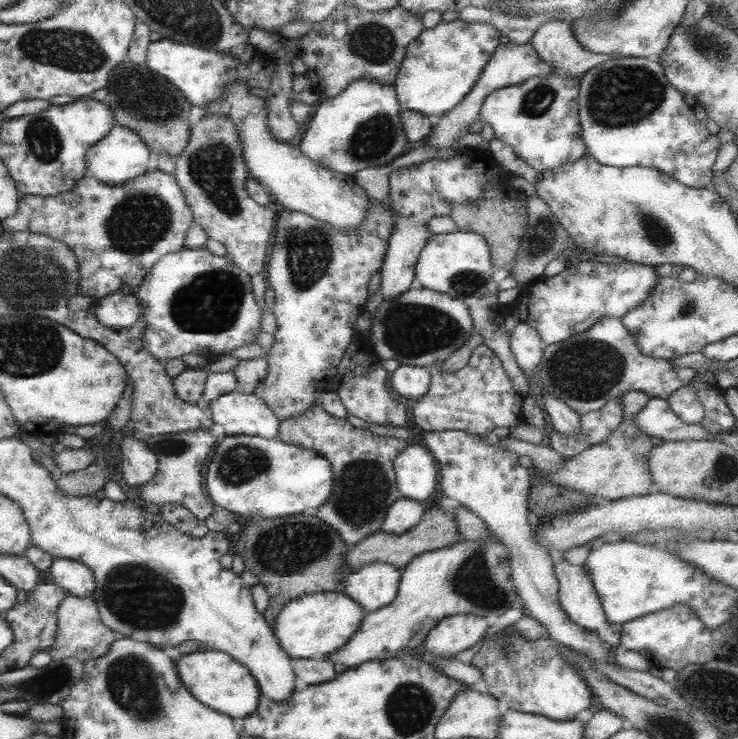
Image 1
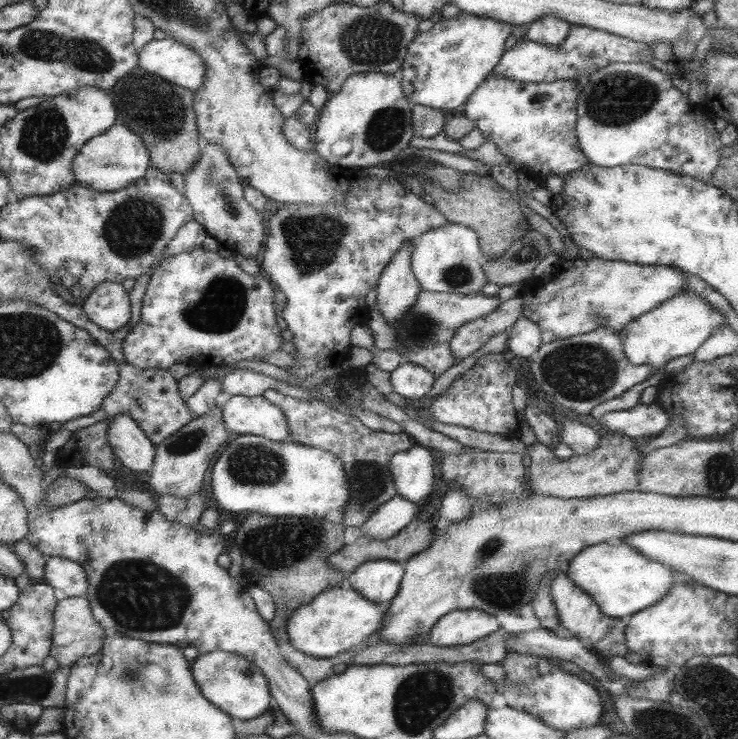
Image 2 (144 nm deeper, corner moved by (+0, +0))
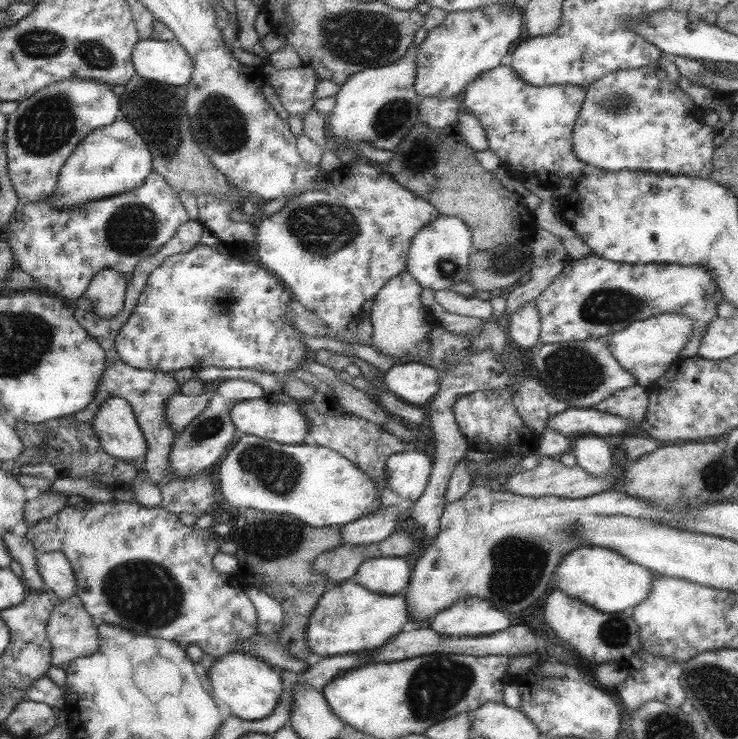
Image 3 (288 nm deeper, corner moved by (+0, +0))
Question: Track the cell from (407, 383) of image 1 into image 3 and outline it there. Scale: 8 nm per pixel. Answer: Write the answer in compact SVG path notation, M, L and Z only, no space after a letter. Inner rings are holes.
M395 364L387 372L383 372L381 390L395 394L399 400L425 406L439 390L439 372L425 364Z

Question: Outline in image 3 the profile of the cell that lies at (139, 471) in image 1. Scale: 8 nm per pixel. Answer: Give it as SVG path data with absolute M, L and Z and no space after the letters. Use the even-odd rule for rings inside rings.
M107 398L93 414L91 428L109 456L133 462L145 456L147 444L131 404L125 398Z

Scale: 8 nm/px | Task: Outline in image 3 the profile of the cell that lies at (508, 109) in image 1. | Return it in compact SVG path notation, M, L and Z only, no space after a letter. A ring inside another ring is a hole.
M497 66L491 70L485 70L483 74L479 74L477 78L473 78L459 102L461 102L461 110L469 112L477 118L479 126L485 130L487 136L487 150L493 152L499 160L501 166L507 168L509 172L537 172L537 174L547 174L547 180L557 182L563 180L565 176L569 180L579 180L583 176L583 172L587 172L587 164L583 164L575 154L573 154L573 142L571 142L571 132L573 132L573 124L579 116L581 104L585 100L585 90L577 88L577 86L529 86L527 82L519 80L515 76L515 72L507 66Z

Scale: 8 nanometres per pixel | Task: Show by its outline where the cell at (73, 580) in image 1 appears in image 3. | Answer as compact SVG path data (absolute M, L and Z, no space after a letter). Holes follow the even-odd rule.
M61 552L37 554L35 566L45 584L45 590L55 594L59 600L75 596L75 576L71 572L71 564Z

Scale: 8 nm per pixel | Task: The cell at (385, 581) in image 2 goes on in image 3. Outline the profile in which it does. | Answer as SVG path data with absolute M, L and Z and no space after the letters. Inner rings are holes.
M373 558L363 562L355 576L355 584L379 596L399 596L399 592L409 584L411 564L401 558Z

